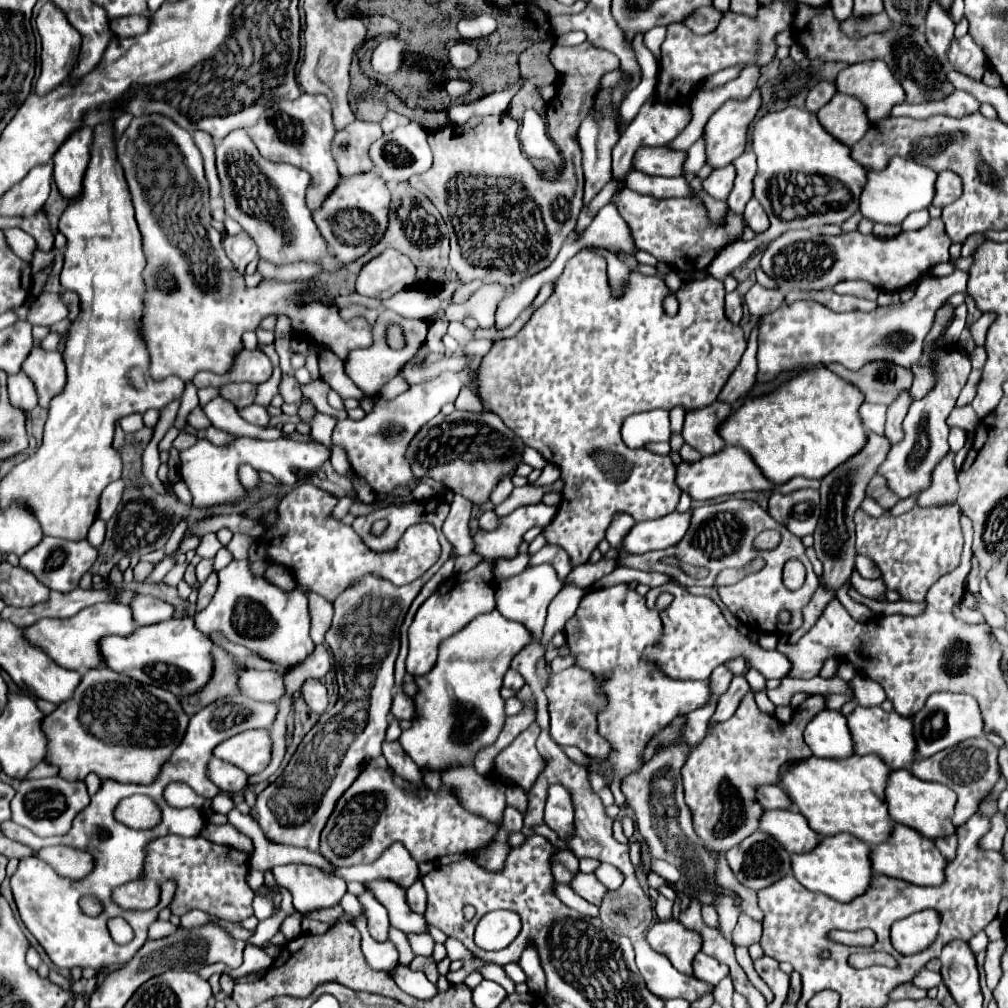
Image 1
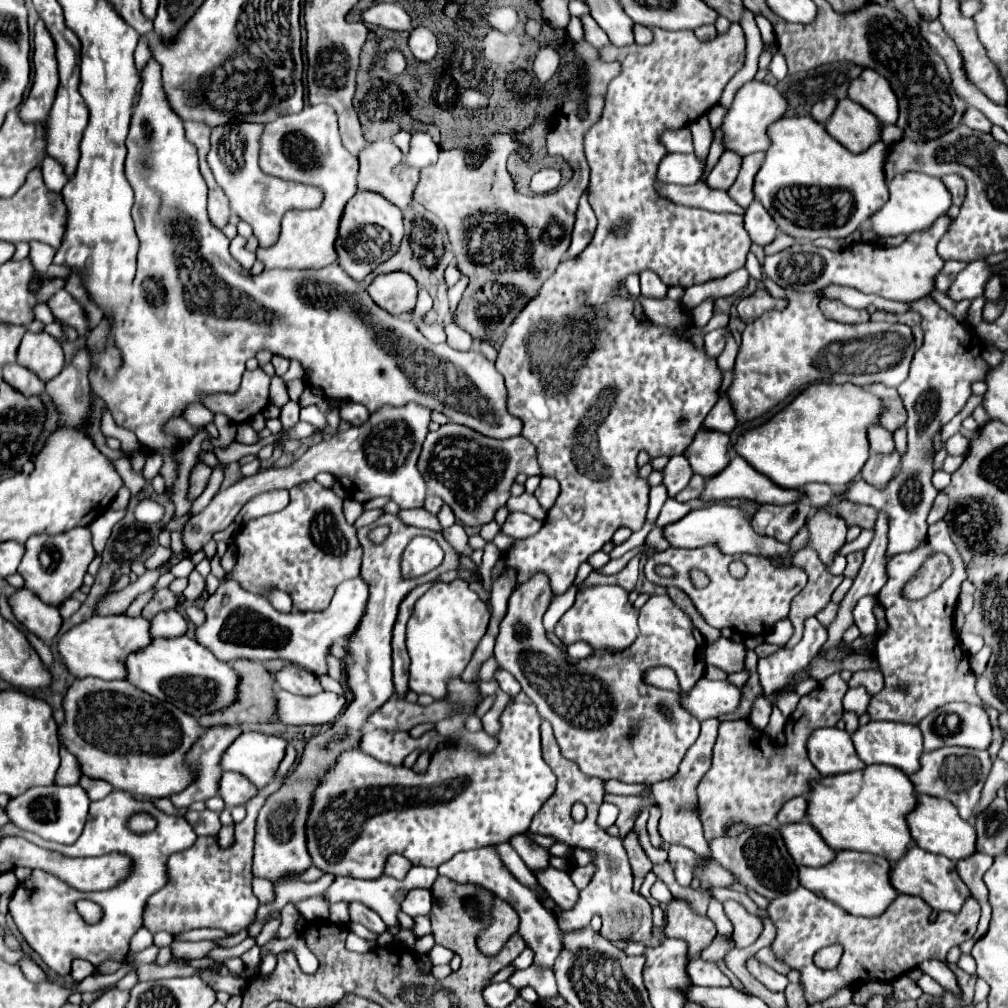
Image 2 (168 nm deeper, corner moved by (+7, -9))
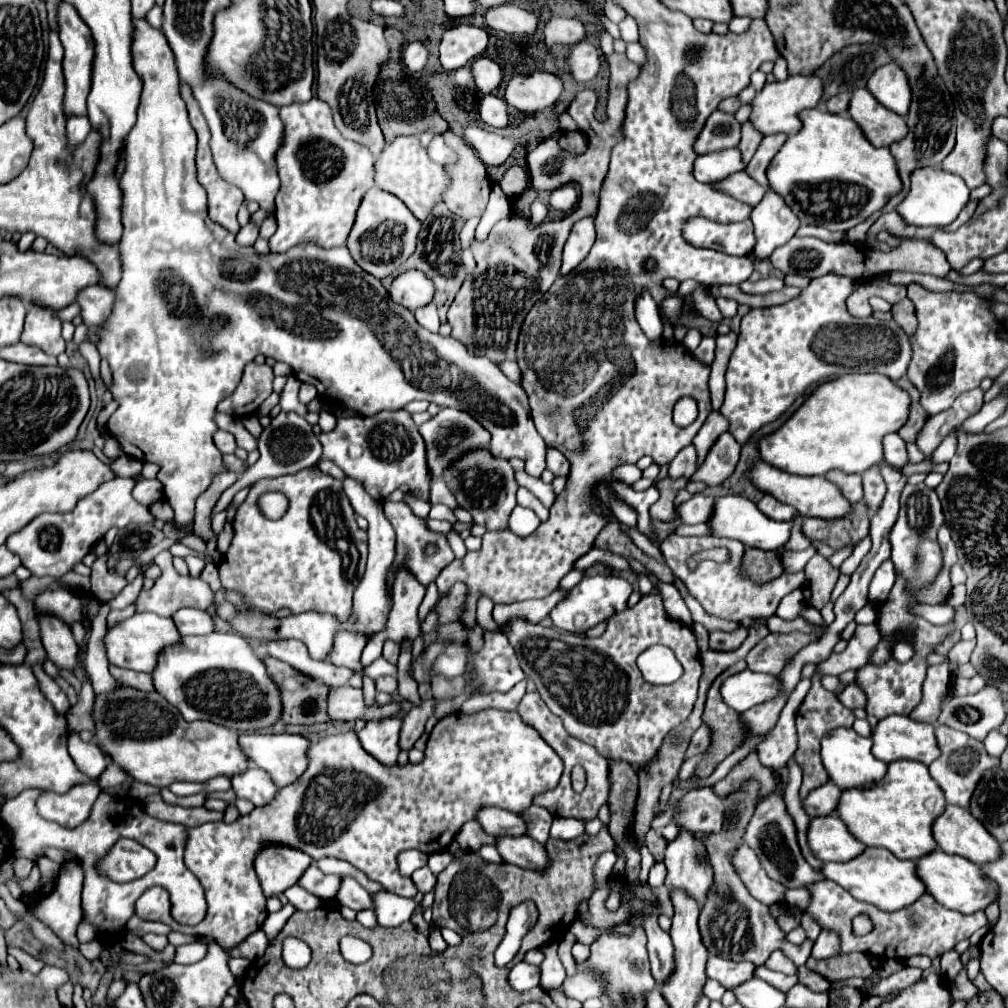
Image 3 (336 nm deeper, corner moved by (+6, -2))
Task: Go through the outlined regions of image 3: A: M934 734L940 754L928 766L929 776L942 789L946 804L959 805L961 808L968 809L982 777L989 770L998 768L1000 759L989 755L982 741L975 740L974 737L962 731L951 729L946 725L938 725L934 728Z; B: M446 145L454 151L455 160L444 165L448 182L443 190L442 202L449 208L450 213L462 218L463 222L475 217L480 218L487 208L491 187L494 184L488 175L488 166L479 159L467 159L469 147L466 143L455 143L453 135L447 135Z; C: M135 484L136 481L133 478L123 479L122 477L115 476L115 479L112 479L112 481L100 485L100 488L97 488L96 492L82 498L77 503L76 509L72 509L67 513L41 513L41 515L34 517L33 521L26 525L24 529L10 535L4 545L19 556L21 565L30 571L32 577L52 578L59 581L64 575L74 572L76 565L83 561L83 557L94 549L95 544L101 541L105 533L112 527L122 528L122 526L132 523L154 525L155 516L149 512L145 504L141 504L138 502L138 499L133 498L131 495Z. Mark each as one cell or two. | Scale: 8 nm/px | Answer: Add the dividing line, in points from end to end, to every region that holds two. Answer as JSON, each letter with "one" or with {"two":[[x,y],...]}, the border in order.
{"A":"one","B":"one","C":"one"}

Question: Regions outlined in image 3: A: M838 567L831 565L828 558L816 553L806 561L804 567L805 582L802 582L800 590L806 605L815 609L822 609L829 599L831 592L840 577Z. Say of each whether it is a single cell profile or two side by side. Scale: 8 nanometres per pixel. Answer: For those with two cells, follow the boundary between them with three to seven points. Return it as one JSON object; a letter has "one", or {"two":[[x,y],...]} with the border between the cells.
{"A":"one"}

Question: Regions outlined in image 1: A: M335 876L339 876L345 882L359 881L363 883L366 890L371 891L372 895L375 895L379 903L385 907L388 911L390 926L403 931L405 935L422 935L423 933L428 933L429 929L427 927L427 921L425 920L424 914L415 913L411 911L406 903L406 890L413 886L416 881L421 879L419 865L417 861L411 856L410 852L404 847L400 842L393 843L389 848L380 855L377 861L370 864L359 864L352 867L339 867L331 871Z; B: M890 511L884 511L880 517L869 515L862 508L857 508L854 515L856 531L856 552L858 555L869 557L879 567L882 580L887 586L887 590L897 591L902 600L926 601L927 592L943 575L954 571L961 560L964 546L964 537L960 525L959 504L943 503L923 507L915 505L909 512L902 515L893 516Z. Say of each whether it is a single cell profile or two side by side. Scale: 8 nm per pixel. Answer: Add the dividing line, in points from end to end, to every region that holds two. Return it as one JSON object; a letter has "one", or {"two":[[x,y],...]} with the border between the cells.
{"A":{"two":[[364,884],[372,880],[384,878],[406,889]]},"B":"one"}

